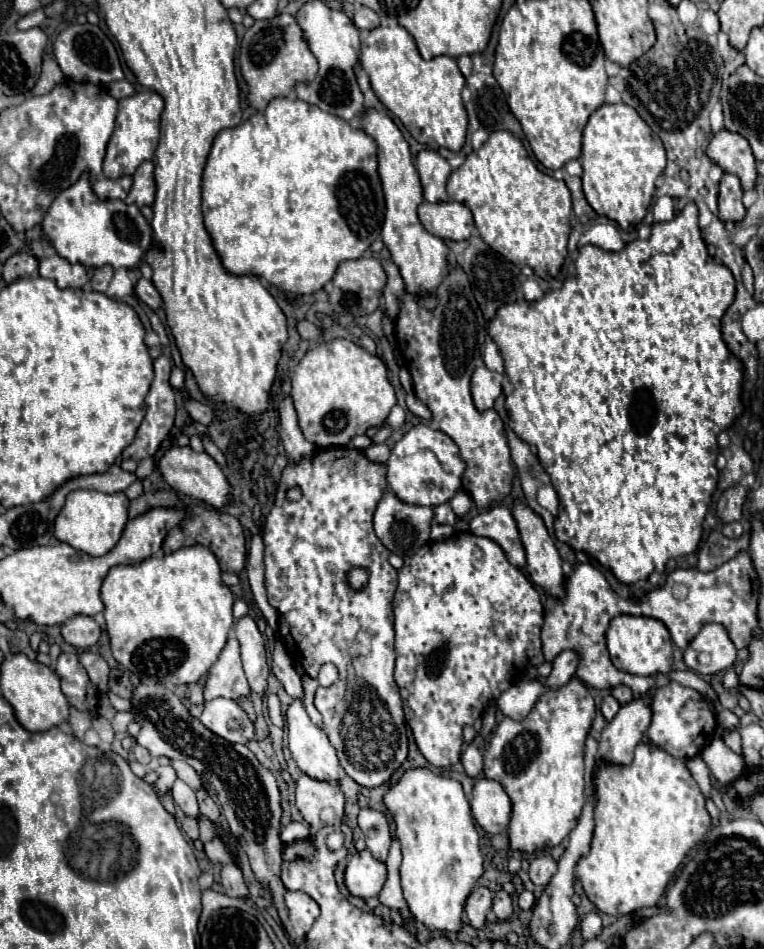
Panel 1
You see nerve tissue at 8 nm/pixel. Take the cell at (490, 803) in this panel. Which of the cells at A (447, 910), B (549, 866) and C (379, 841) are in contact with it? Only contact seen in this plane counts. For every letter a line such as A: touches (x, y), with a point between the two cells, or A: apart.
A: touches (471, 812)
B: apart
C: apart

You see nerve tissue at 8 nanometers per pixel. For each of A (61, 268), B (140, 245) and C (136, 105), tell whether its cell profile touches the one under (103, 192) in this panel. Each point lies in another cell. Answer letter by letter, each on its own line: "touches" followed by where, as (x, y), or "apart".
A: apart
B: touches (100, 198)
C: touches (117, 178)

